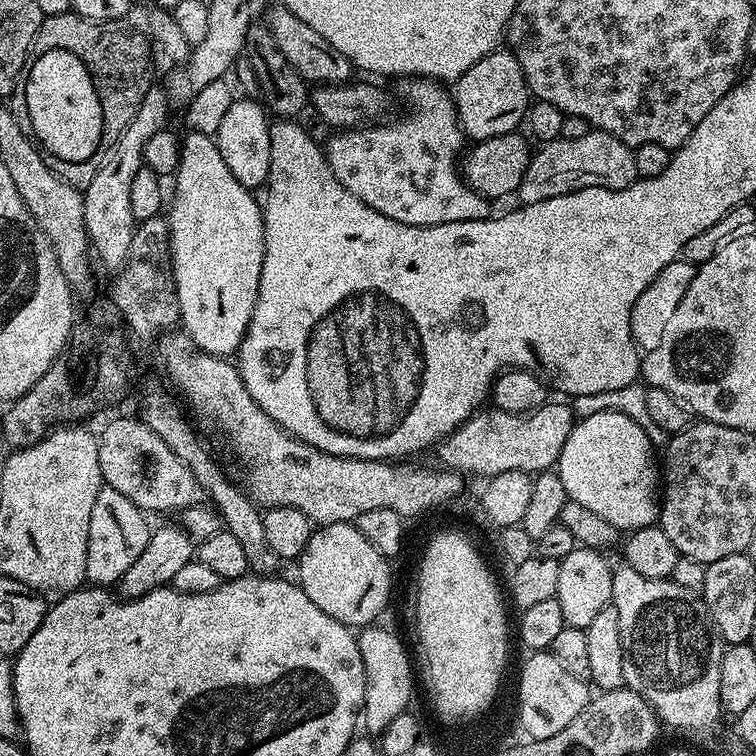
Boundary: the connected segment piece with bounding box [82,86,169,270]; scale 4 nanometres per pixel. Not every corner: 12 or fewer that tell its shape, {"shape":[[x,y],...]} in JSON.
{"shape":[[149,87],[82,189],[95,259],[119,269],[138,221],[130,188],[144,147],[166,127],[167,94]]}

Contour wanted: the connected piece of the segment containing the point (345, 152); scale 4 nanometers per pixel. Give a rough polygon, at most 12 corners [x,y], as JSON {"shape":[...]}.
{"shape":[[409,79],[397,124],[340,130],[334,178],[370,210],[433,228],[489,219],[458,171],[447,87]]}

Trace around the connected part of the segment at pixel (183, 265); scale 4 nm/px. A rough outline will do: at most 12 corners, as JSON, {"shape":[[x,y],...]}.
{"shape":[[189,131],[166,208],[179,323],[231,357],[252,321],[264,213]]}

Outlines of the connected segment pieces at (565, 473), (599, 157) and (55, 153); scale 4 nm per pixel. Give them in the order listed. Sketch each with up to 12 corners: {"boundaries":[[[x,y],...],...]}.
{"boundaries":[[[621,412],[573,423],[568,499],[627,534],[660,518],[654,445]],[[609,132],[549,140],[532,153],[521,205],[638,178]],[[54,46],[23,83],[31,135],[49,157],[101,151],[100,93]]]}

